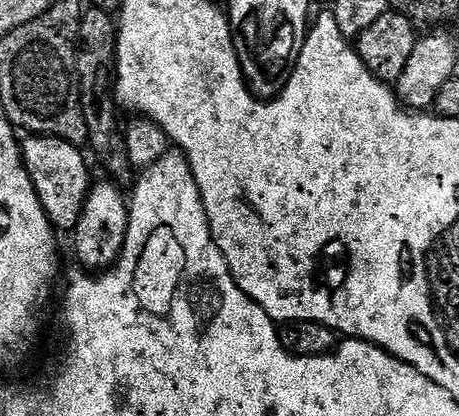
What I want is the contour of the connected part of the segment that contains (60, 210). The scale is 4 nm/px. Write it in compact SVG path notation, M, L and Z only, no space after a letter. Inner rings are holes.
M38 135L23 140L24 164L34 181L34 189L46 209L48 219L57 232L75 232L84 216L84 203L88 199L90 182L88 183L88 163L79 146L61 139L53 139L50 135Z

